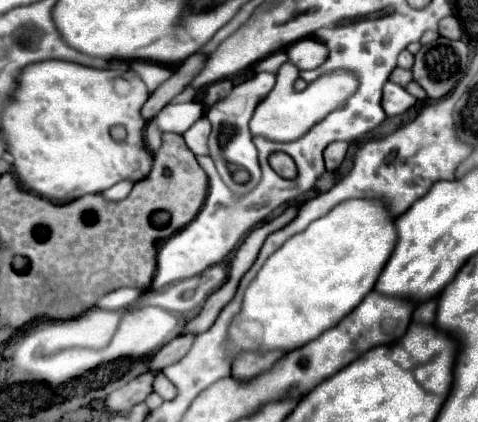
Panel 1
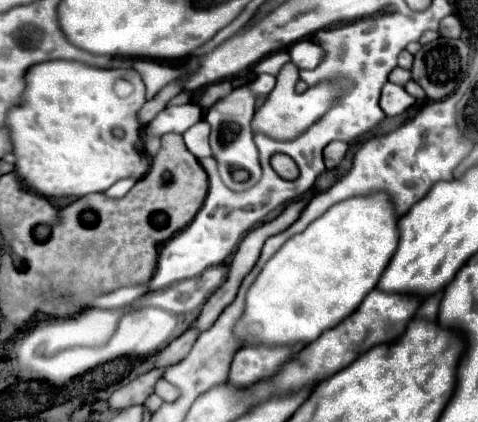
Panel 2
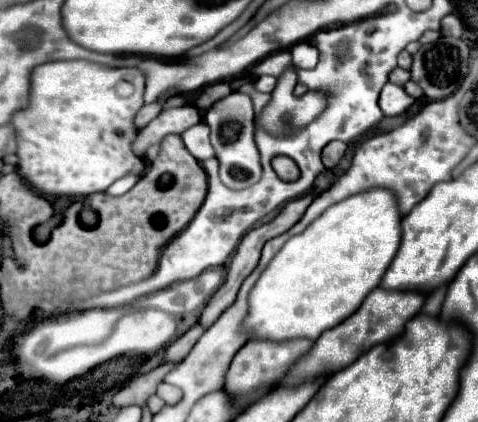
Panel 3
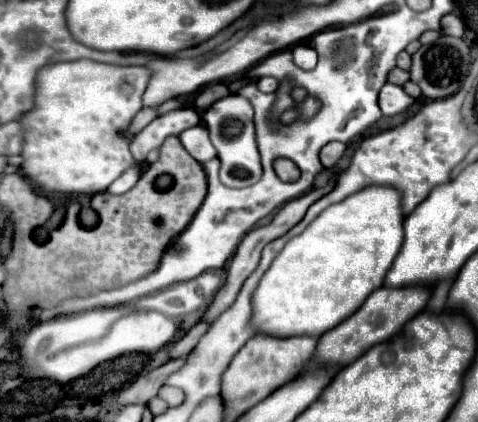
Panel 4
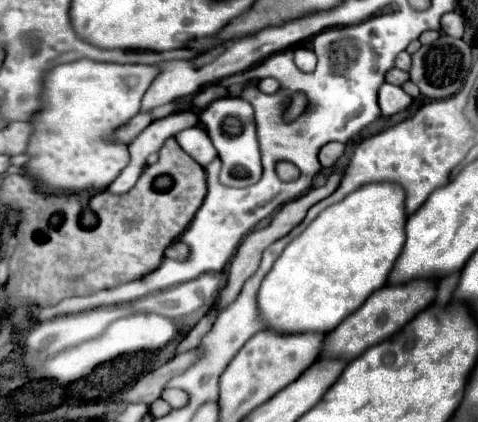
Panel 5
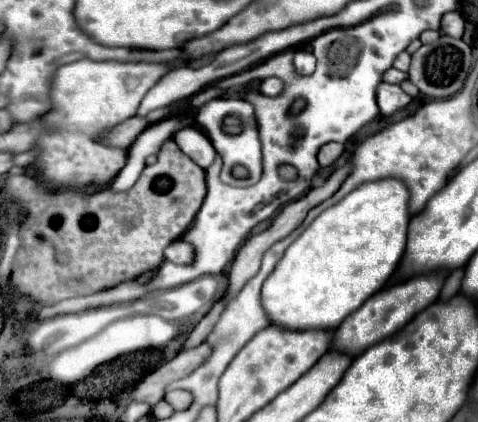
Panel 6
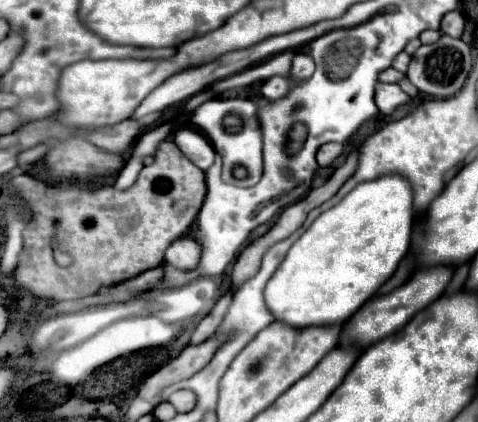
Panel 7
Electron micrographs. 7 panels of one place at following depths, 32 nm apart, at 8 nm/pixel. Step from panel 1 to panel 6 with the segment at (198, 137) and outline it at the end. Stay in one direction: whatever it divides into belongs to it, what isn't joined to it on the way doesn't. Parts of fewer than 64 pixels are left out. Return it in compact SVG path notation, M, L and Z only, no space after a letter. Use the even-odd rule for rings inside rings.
M188 126L188 128L182 128L174 134L174 140L176 144L180 146L180 150L190 158L194 160L200 168L208 168L212 162L214 162L214 148L210 144L210 140L206 138L206 134L202 134L198 128L194 126Z

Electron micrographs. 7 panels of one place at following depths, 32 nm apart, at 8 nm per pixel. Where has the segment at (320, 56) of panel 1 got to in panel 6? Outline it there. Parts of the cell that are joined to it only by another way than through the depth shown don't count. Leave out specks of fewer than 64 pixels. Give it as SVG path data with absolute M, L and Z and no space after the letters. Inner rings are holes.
M298 50L296 56L294 56L294 66L296 66L296 72L302 74L302 76L312 74L314 66L316 66L316 58L306 50Z

